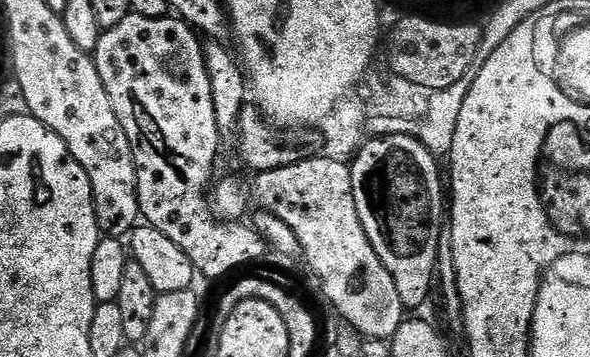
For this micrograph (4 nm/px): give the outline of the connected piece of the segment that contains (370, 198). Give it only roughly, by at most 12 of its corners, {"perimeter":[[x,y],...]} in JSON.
{"perimeter":[[413,136],[362,144],[356,210],[403,309],[436,284],[438,164]]}

